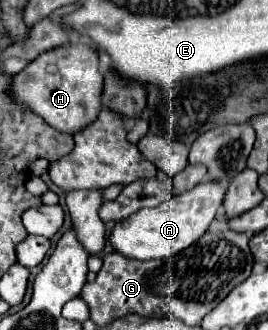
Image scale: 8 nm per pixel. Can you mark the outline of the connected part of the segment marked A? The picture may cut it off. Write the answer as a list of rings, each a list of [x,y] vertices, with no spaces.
[[[208,179],[202,181],[198,187],[164,201],[158,207],[152,209],[144,207],[114,225],[110,235],[112,249],[128,259],[138,259],[138,261],[172,257],[178,251],[190,247],[190,243],[198,241],[206,233],[210,221],[216,217],[218,207],[222,205],[224,193],[226,193],[226,185],[222,181]]]

